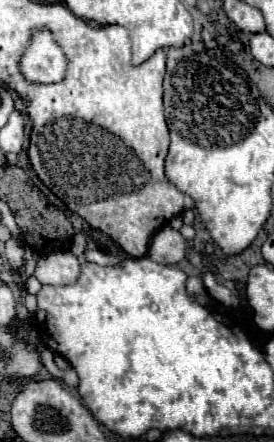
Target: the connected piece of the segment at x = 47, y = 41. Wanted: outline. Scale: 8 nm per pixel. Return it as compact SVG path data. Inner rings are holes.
M50 32L32 36L24 58L22 72L32 82L60 82L66 72L66 58Z

